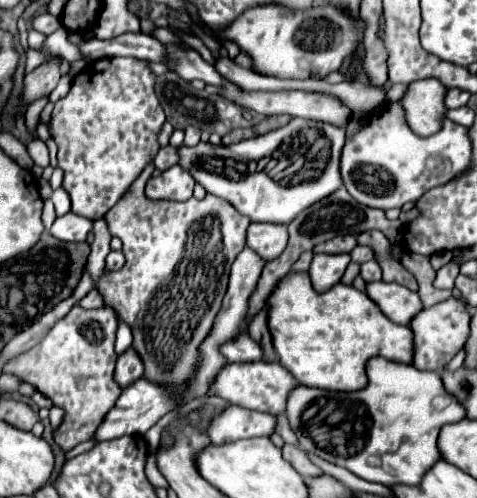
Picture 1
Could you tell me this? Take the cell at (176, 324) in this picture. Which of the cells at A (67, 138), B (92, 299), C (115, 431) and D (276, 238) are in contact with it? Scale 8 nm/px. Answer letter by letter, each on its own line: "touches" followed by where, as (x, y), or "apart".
A: touches (127, 188)
B: touches (99, 294)
C: touches (161, 387)
D: touches (246, 234)

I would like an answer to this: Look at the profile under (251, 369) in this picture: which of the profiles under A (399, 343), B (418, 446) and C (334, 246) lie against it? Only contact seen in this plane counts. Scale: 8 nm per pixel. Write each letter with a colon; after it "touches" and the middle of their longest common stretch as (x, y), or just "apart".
A: touches (287, 371)
B: touches (286, 398)
C: apart

